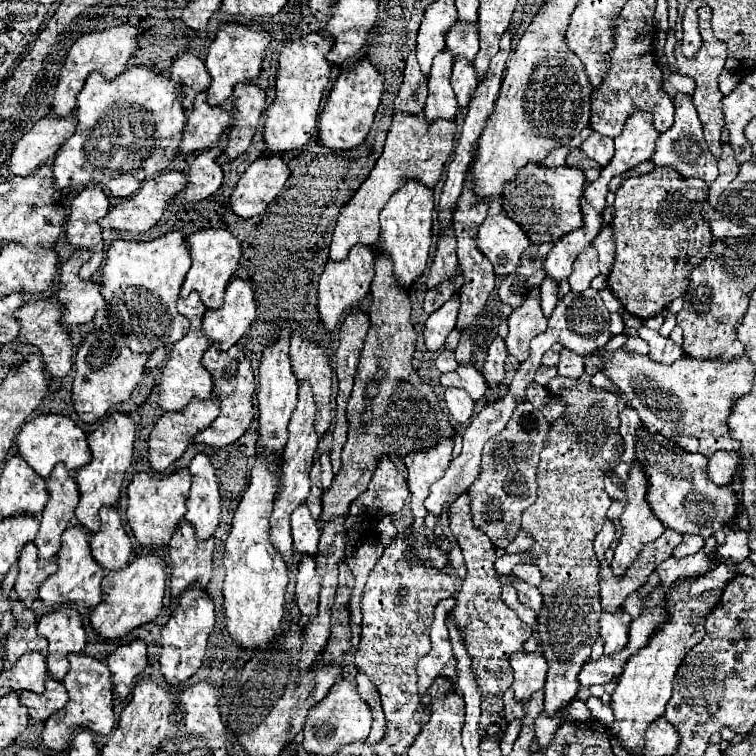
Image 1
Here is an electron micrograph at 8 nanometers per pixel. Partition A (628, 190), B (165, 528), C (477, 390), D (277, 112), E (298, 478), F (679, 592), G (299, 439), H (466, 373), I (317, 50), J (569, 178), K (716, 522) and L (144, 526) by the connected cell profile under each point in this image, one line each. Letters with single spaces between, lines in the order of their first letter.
A
B L
C H
D I
E G
F
J
K

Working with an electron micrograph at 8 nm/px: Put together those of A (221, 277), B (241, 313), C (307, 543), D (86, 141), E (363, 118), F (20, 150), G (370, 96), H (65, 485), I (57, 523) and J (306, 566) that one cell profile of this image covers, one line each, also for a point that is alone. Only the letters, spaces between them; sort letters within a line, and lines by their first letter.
A
B
C
D
E G
F
H I
J

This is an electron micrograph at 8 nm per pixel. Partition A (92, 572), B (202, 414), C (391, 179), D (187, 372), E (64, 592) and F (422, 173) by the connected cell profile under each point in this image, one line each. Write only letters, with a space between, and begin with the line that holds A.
A E
B
C F
D

